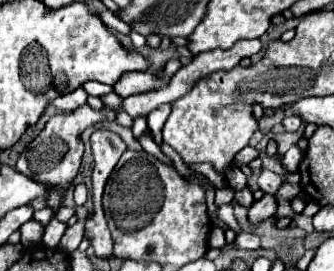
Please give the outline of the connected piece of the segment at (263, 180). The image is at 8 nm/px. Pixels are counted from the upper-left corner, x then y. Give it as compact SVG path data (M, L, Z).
M260 169L260 175L258 175L258 181L256 181L256 183L258 183L260 191L274 195L274 193L280 189L280 185L282 185L284 181L282 181L280 175L276 175L276 173L268 171L268 169Z

